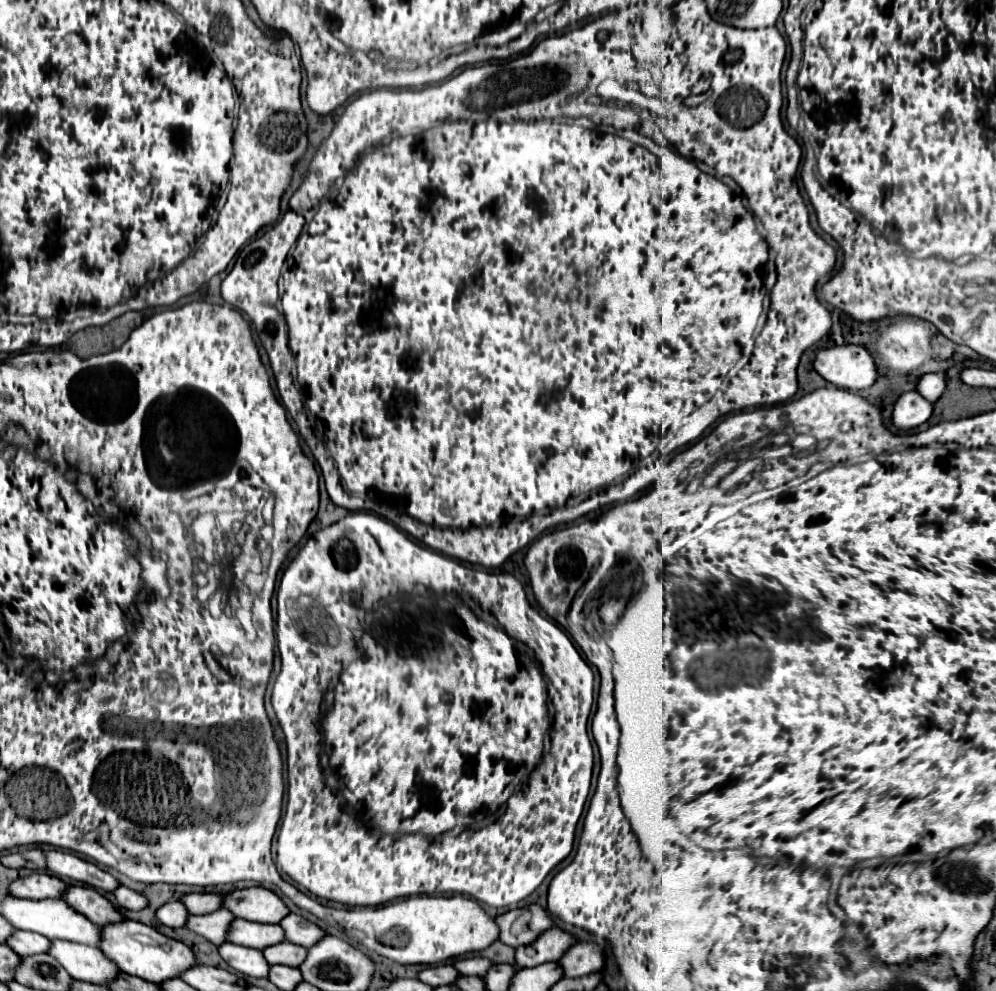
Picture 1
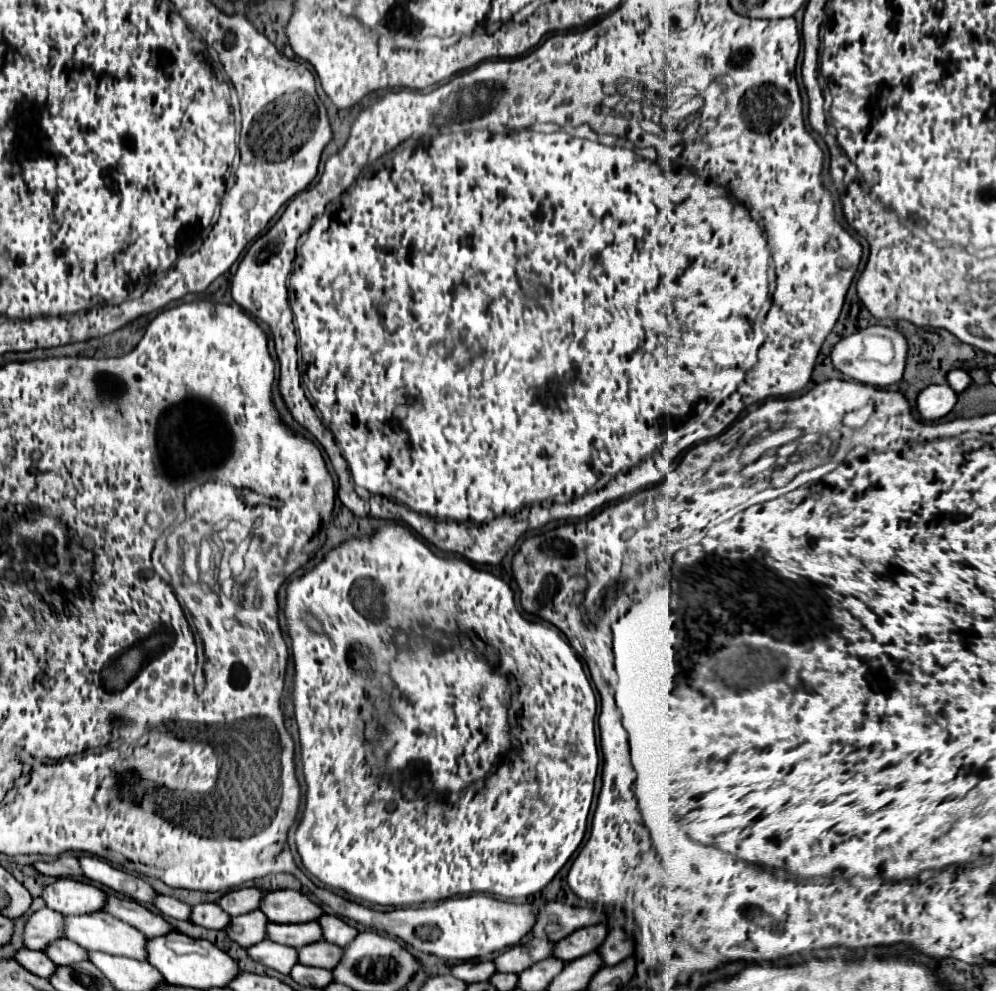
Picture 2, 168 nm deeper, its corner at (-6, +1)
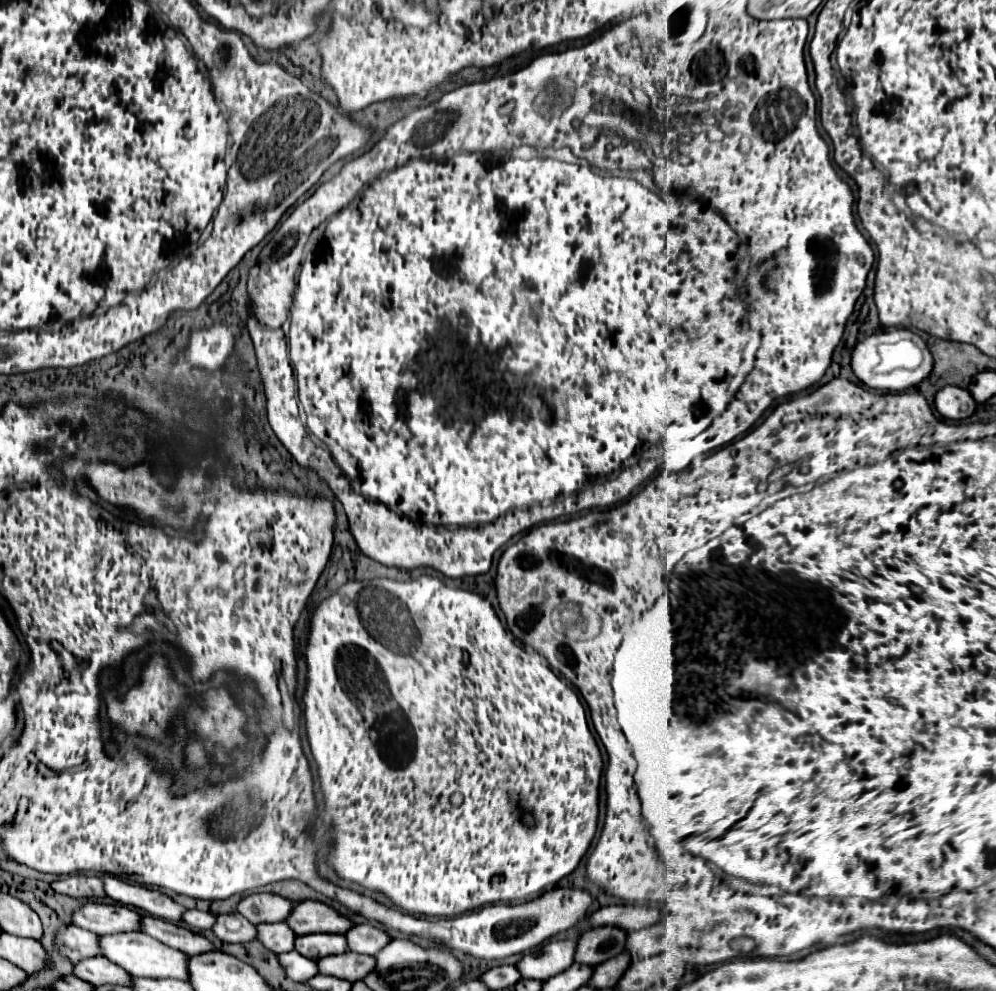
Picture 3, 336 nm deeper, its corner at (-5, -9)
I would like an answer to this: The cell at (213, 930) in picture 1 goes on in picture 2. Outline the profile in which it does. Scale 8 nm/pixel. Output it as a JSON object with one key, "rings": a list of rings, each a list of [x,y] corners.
{"rings":[[[254,910],[246,916],[238,916],[232,920],[232,926],[226,930],[228,936],[232,940],[236,940],[238,944],[242,944],[244,948],[250,948],[258,942],[262,942],[266,938],[266,926],[268,926],[268,918],[264,912]]]}

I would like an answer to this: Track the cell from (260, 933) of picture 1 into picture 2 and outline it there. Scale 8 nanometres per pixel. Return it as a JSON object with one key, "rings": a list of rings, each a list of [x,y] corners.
{"rings":[[[304,922],[304,924],[268,924],[268,938],[278,944],[302,948],[320,942],[324,936],[322,926],[318,922]]]}

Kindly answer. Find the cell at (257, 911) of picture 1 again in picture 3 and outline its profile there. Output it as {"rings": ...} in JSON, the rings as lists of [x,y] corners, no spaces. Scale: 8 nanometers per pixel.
{"rings":[[[303,900],[297,902],[289,914],[289,918],[285,920],[285,924],[297,934],[297,936],[305,936],[305,934],[315,934],[315,932],[327,932],[327,934],[345,934],[345,930],[349,930],[353,924],[337,914],[333,908],[329,908],[323,902],[315,902],[315,900]]]}

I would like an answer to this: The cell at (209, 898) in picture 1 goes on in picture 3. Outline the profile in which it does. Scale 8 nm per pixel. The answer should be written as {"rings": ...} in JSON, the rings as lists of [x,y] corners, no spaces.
{"rings":[[[249,894],[239,902],[237,912],[241,912],[253,924],[261,924],[261,922],[283,922],[291,912],[291,908],[293,902],[277,894]]]}

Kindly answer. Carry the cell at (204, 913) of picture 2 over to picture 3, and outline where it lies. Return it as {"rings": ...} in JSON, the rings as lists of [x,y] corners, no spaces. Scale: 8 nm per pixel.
{"rings":[[[237,912],[217,916],[211,930],[221,942],[251,942],[255,940],[255,934],[257,934],[255,926],[245,922],[245,918]]]}

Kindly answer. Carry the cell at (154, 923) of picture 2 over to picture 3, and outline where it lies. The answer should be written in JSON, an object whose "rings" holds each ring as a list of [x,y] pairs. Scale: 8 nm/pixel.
{"rings":[[[153,916],[141,918],[141,932],[157,938],[159,942],[163,942],[175,950],[181,950],[187,956],[215,950],[213,944],[207,938],[203,938],[201,934],[195,934],[183,926],[175,926],[175,924],[165,922],[165,920],[157,920]]]}

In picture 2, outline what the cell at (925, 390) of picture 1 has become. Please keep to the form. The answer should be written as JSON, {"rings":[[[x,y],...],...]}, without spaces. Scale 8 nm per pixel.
{"rings":[[[952,370],[950,374],[948,374],[948,384],[956,390],[956,392],[962,392],[962,390],[966,390],[970,384],[972,384],[972,376],[966,372],[966,370]]]}

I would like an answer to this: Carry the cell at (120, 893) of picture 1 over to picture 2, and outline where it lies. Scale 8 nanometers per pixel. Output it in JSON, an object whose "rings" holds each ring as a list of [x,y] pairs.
{"rings":[[[158,896],[154,900],[154,906],[164,914],[164,916],[170,916],[170,918],[176,918],[176,920],[190,920],[190,912],[192,912],[192,906],[178,900],[178,898],[172,898],[172,896]]]}

